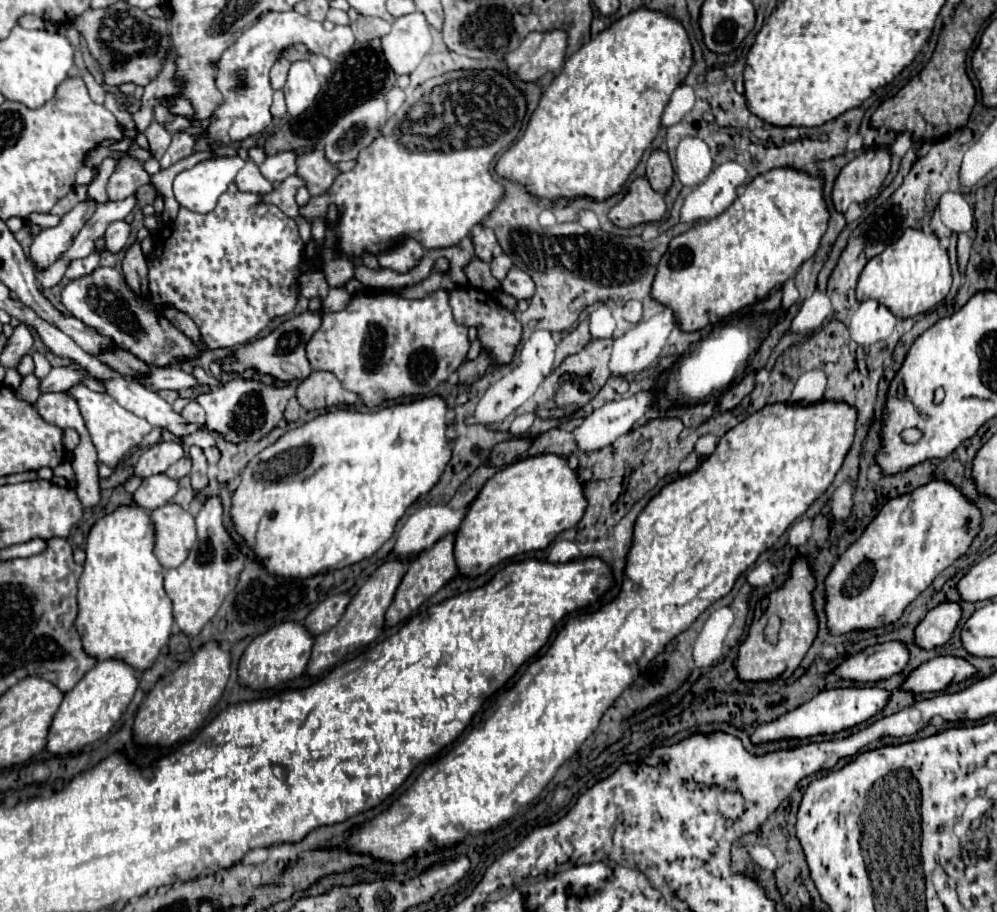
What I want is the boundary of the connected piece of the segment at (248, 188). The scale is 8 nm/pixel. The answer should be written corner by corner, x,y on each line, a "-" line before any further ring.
251,160
245,162
245,166
239,170
239,174
235,176
235,184
241,192
259,192
259,194
267,194
273,190
271,182
263,178
259,170
259,166

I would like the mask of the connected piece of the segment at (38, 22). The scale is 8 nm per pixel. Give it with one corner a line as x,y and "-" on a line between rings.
27,14
27,16
21,16
21,18
19,18
19,26
41,30
41,28
45,28
45,20
39,18
39,16
35,16
35,14

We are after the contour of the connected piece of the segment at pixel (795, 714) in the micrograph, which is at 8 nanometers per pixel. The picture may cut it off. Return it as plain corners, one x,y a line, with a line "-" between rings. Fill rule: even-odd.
833,688
833,690
823,690
809,702
801,704
793,712
787,712
779,720
773,720
769,724
757,726
757,730
749,736
755,746
765,744
765,742
781,742
781,740
805,740
817,734
837,734
841,730
853,728
861,722
867,722
875,714
879,714
891,698
889,690
883,688

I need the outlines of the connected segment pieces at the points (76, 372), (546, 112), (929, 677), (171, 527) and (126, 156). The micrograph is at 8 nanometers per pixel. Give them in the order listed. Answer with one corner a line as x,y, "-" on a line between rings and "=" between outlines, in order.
77,364
59,366
59,368
53,368
47,378
41,380
39,390
41,390
43,394
45,394
45,392
65,392
65,390
71,388
73,384
79,384
83,376
87,376
87,372
85,372
83,368
79,368
=
639,8
623,16
609,30
593,36
575,52
543,92
537,110
527,122
525,134
509,146
495,164
497,176
523,184
531,196
581,200
607,200
623,190
643,152
651,146
661,126
661,114
673,90
685,80
693,64
693,52
683,26
661,12
=
939,656
921,664
905,680
905,690
911,692
939,692
949,684
961,684
977,674
977,668
963,658
=
165,504
151,512
155,528
155,556
163,568
177,568
189,556
195,534
193,516
177,504
=
107,150
107,156
117,162
117,168
107,184
107,196
115,196
113,200
123,200
123,196
131,196
137,188
149,184
151,176
145,172
143,162
133,158
129,152

